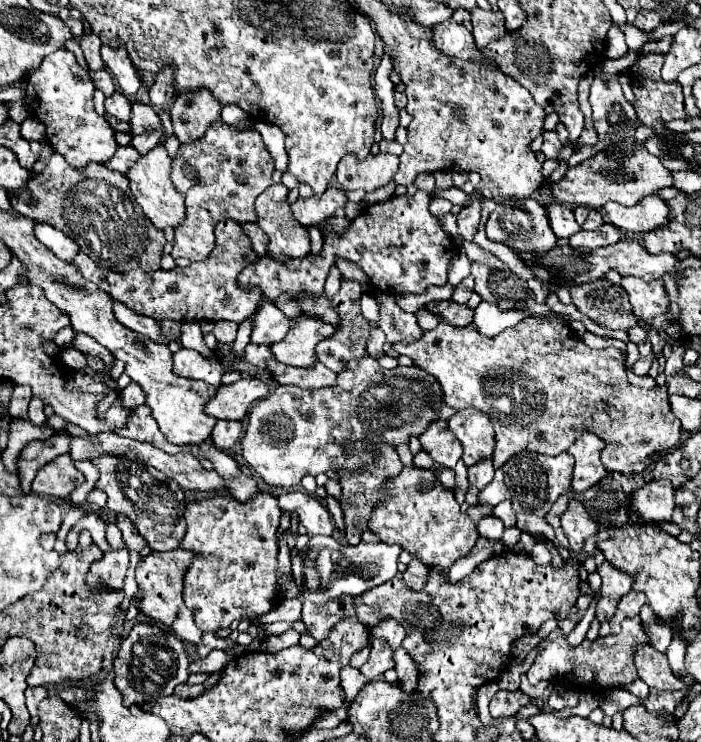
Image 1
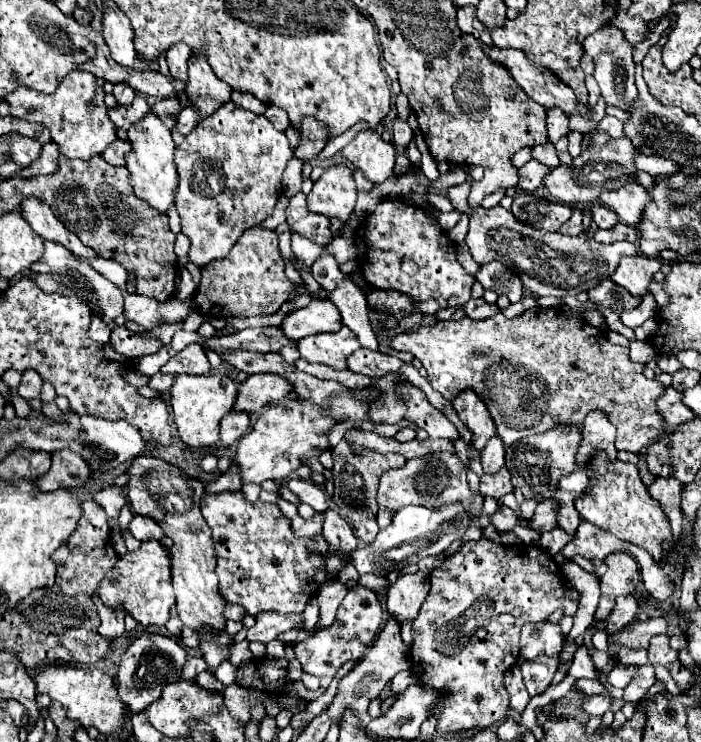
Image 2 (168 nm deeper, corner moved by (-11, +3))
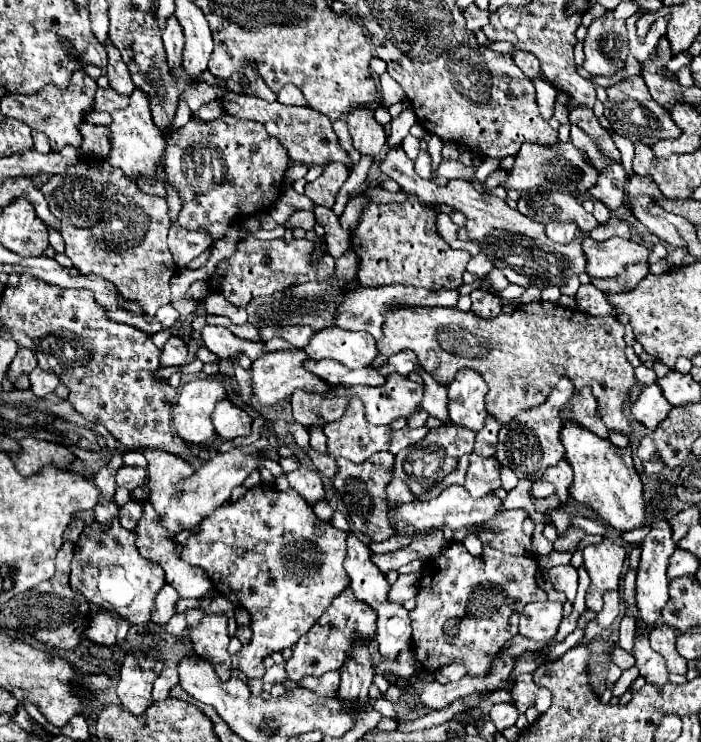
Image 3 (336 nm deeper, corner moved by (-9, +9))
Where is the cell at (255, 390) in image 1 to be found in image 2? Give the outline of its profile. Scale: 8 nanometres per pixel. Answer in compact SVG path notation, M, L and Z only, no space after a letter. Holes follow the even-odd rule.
M251 374L237 392L235 410L257 412L265 406L273 406L281 402L285 396L293 392L293 384L277 374Z

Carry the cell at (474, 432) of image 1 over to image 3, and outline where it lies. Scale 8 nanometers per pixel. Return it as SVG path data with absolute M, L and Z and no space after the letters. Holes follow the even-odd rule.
M459 370L455 380L447 386L449 390L449 416L453 424L465 426L473 432L485 426L485 394L487 384L475 370Z

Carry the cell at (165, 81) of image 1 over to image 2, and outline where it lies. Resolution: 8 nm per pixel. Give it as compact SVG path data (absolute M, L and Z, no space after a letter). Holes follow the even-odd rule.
M177 42L167 50L167 64L171 76L187 82L187 60L191 58L191 48L185 42Z

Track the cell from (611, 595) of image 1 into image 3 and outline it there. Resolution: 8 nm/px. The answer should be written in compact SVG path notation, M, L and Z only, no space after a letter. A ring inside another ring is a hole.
M613 540L591 544L583 550L583 564L589 572L591 586L587 590L587 608L599 612L603 608L603 594L617 590L625 562L625 548Z

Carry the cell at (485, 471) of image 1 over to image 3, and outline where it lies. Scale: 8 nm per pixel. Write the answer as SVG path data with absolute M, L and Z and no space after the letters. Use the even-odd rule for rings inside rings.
M489 416L485 422L485 428L481 432L477 432L475 436L475 454L483 456L483 458L491 458L495 456L495 444L497 444L497 432L501 430L501 424Z

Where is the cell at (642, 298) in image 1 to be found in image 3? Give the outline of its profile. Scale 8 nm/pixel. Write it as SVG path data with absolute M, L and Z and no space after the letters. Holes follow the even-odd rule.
M609 238L605 242L585 240L583 250L587 254L587 274L595 278L621 276L627 264L647 262L649 258L649 250L643 244L623 238Z

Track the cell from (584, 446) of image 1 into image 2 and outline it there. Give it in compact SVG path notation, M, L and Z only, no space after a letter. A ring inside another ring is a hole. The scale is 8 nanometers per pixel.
M593 410L587 414L583 426L583 440L579 444L579 452L577 452L577 464L583 468L583 460L587 460L587 456L591 456L591 452L607 452L609 456L617 456L617 448L615 448L615 426L611 426L611 422L607 420L607 416L601 410Z

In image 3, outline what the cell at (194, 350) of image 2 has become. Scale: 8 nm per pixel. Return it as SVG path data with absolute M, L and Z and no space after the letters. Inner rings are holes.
M171 336L169 342L165 344L165 348L161 350L161 360L159 362L161 362L163 368L165 366L181 366L181 364L185 364L187 356L189 356L187 344L181 338Z

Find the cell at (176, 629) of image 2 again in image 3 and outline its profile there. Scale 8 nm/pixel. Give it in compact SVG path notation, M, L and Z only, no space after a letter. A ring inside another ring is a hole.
M165 584L159 594L157 594L157 604L155 604L155 612L151 616L153 622L157 622L159 626L165 626L167 620L175 614L175 604L179 602L179 594L177 590L173 590L169 584Z

